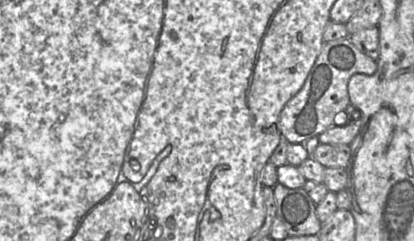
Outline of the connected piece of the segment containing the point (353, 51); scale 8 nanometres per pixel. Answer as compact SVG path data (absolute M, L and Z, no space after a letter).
M347 38L325 42L312 66L302 89L284 106L277 122L283 140L303 143L334 125L343 125L348 119L345 110L352 106L348 94L348 82L353 75L373 75L377 72L377 60L361 52Z

